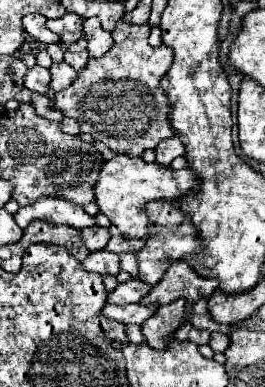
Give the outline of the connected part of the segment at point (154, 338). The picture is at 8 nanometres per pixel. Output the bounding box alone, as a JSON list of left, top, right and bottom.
[140,300,186,350]

